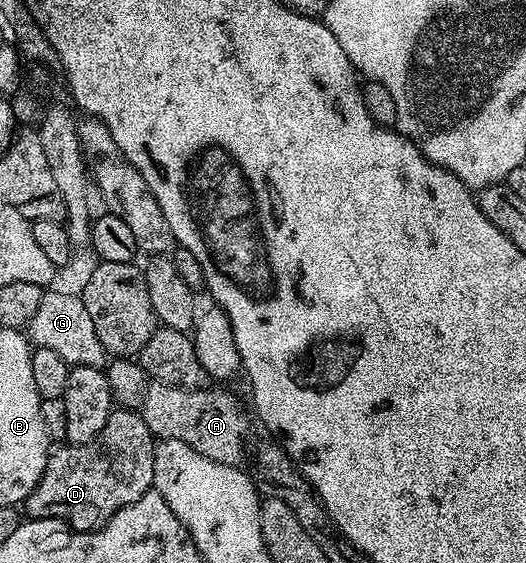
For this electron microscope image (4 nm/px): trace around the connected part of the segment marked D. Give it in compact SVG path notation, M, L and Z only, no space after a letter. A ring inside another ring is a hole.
M113 409L110 420L106 420L106 428L94 436L86 444L64 444L61 450L53 449L48 456L44 475L34 492L23 503L22 510L29 519L58 518L67 522L76 532L95 532L101 526L108 525L109 520L122 508L133 506L146 491L153 489L154 456L157 439L152 437L150 428L146 428L144 419L134 410Z

